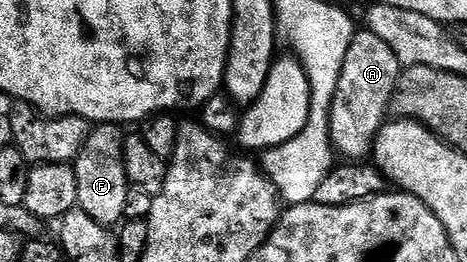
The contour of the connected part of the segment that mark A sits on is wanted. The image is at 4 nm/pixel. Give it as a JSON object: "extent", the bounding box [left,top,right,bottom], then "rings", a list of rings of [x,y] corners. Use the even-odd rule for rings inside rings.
{"extent":[329,27,402,163],"rings":[[[368,27],[362,28],[362,33],[361,30],[354,32],[329,112],[329,143],[338,158],[357,163],[372,154],[373,140],[387,120],[391,95],[402,68],[395,51],[391,51],[379,35],[372,33]]]}

